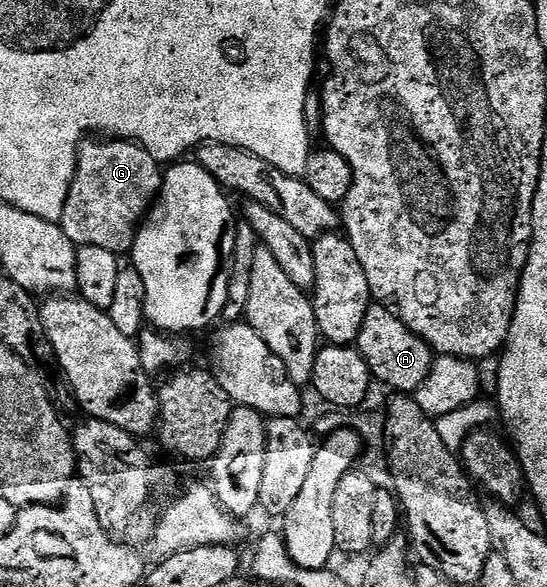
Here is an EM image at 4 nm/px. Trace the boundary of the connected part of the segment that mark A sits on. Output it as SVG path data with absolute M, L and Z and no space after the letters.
M382 304L371 305L364 318L356 349L364 356L375 383L383 382L402 396L415 393L428 380L436 355L420 336L416 336L393 309Z

